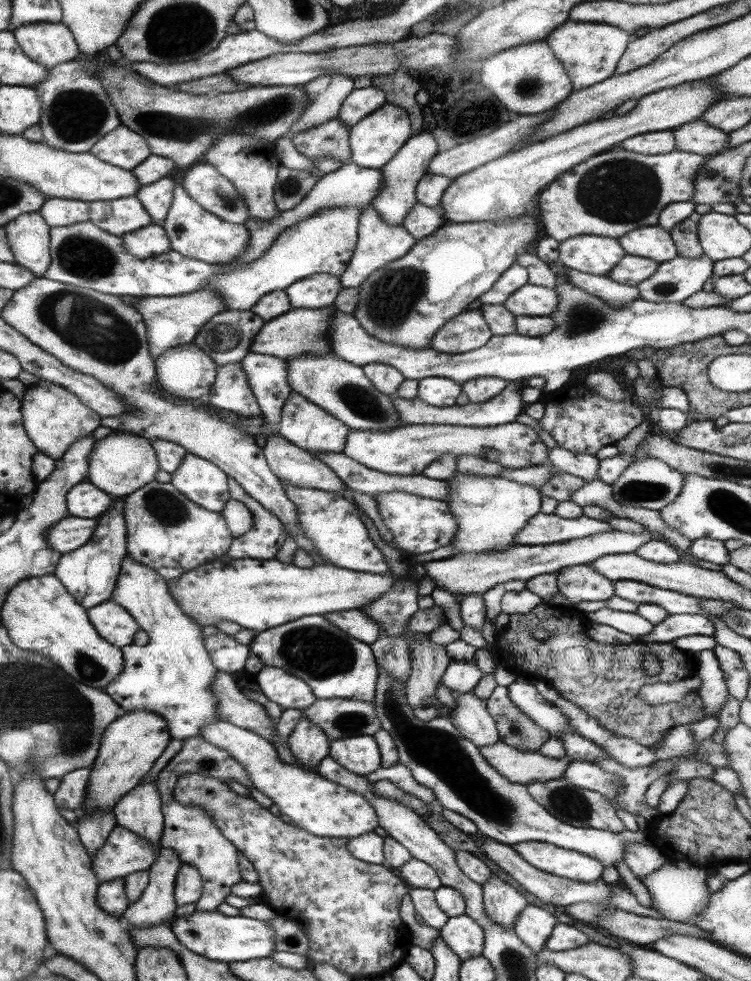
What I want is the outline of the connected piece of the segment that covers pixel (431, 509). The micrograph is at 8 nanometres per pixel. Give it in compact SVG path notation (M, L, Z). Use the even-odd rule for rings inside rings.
M394 490L392 492L376 493L378 512L392 532L396 542L396 549L402 552L406 558L414 562L424 553L436 550L442 546L448 546L454 541L454 535L458 533L458 522L450 512L450 506L446 501L420 497L414 493Z

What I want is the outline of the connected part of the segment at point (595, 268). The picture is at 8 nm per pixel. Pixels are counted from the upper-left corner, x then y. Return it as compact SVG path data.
M581 235L560 243L558 262L585 274L608 275L624 255L618 239Z

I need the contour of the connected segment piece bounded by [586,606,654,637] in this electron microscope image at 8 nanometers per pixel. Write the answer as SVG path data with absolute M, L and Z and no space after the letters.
M607 606L595 612L589 612L586 617L589 622L612 626L630 636L646 636L654 628L649 620L642 618L637 612L618 612Z

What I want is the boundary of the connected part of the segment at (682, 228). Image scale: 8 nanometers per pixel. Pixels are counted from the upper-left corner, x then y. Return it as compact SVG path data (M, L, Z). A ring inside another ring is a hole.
M694 212L670 232L677 254L684 258L700 258L704 255L698 239L698 224L701 215Z

